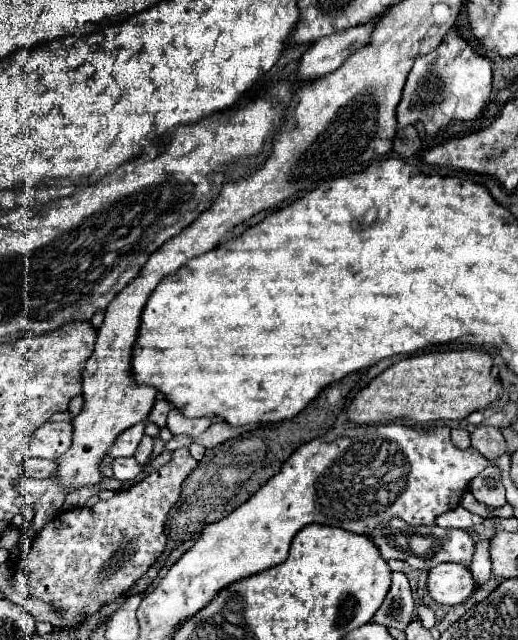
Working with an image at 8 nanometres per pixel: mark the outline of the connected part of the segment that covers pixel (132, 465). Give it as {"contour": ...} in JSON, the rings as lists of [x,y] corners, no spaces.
{"contour":[[[118,457],[118,459],[114,459],[112,469],[114,469],[114,477],[118,477],[120,481],[126,481],[126,479],[132,479],[138,473],[142,473],[144,465],[138,463],[134,457]]]}

